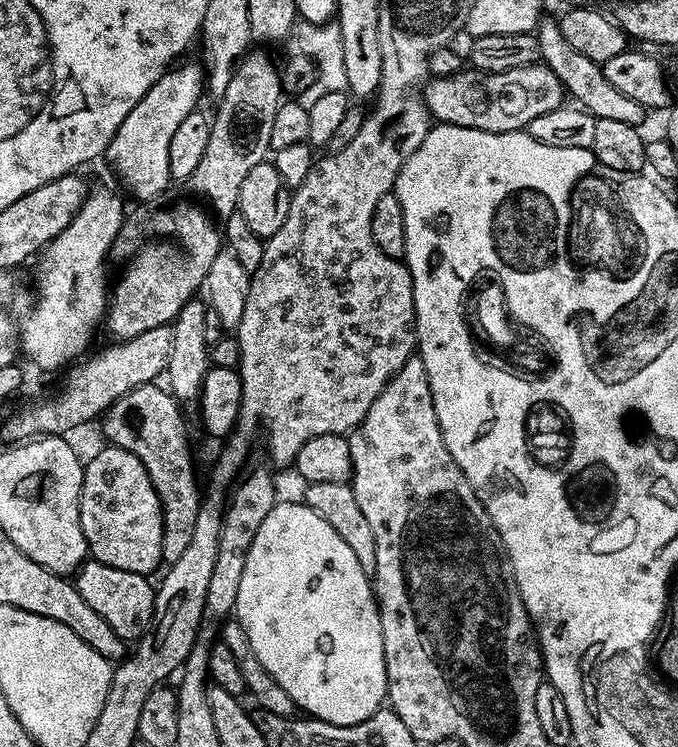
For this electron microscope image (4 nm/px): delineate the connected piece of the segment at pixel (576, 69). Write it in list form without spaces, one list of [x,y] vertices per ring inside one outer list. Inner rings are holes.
[[[541,19],[540,27],[536,29],[534,35],[540,44],[540,60],[547,68],[554,70],[554,74],[558,74],[565,93],[571,99],[573,96],[576,99],[573,101],[585,112],[589,112],[597,120],[614,118],[614,122],[643,125],[645,107],[622,94],[621,90],[616,90],[603,76],[601,65],[574,50],[574,47],[563,38],[560,25],[555,19]]]

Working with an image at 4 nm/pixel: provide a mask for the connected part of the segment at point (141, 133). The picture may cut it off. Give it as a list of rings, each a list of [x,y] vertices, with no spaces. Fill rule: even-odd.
[[[199,63],[188,64],[185,68],[173,67],[146,90],[146,94],[126,114],[122,126],[108,143],[106,160],[112,163],[116,176],[137,196],[137,201],[152,202],[163,197],[172,180],[170,174],[170,142],[178,125],[191,112],[197,111],[200,95],[206,92],[206,73]]]

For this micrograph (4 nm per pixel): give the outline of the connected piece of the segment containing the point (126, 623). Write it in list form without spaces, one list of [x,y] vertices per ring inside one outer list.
[[[91,558],[80,565],[74,576],[74,583],[78,594],[86,600],[87,605],[106,620],[110,630],[118,634],[126,642],[139,641],[148,630],[148,624],[154,614],[156,594],[154,584],[142,572],[118,570],[114,566],[106,566],[102,562]]]

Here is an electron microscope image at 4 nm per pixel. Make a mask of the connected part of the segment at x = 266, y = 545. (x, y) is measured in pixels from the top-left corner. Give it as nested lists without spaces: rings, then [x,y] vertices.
[[[277,502],[270,510],[270,514],[266,514],[266,522],[262,522],[262,526],[258,526],[258,534],[254,534],[254,542],[246,554],[246,566],[242,570],[242,582],[238,586],[238,602],[234,616],[246,632],[246,638],[249,639],[249,644],[253,654],[257,656],[258,662],[272,676],[274,682],[290,696],[295,707],[300,712],[304,711],[301,713],[338,726],[354,726],[379,712],[385,703],[388,694],[388,679],[386,678],[386,662],[382,646],[380,606],[376,602],[373,581],[370,579],[369,573],[362,570],[354,550],[350,550],[350,546],[346,546],[346,542],[342,542],[338,530],[334,530],[334,526],[330,526],[330,522],[326,522],[326,518],[322,518],[302,502],[296,502],[296,504]]]

